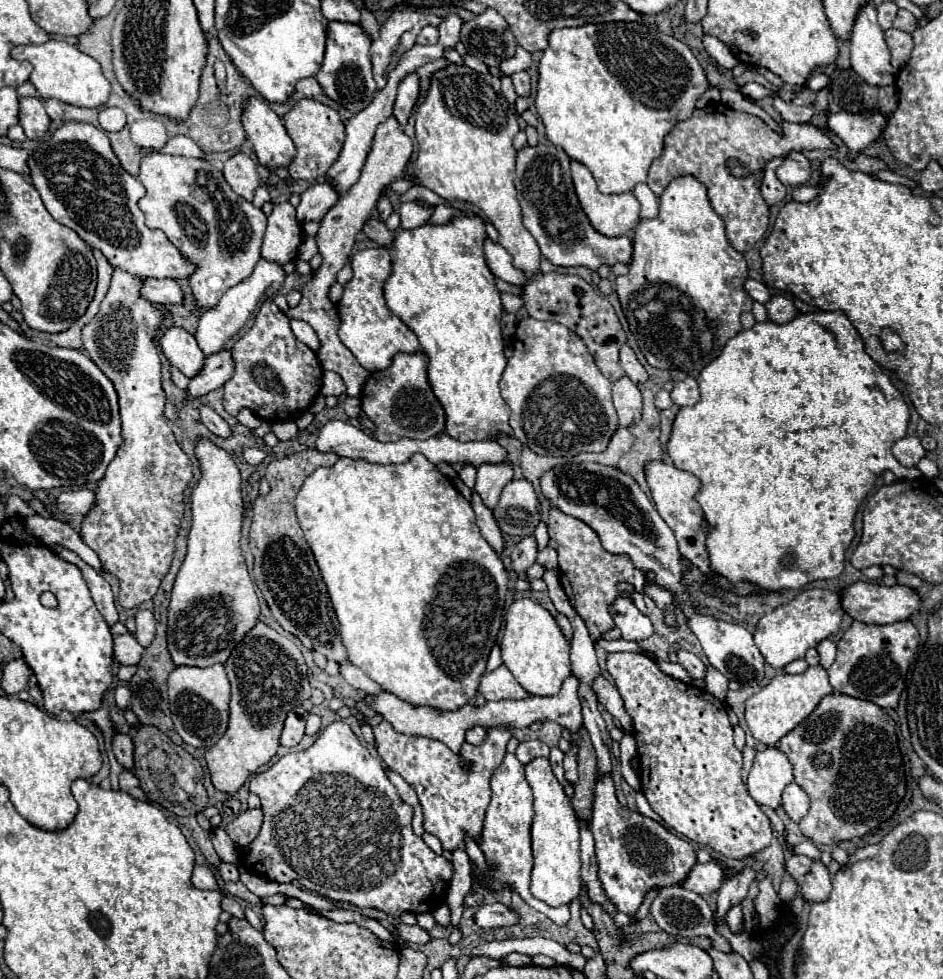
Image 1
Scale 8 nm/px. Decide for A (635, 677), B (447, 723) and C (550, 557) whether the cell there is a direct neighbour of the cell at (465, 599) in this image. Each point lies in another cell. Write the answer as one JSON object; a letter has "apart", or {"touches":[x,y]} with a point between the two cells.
{"A":"apart","B":{"touches":[424,705]},"C":"apart"}

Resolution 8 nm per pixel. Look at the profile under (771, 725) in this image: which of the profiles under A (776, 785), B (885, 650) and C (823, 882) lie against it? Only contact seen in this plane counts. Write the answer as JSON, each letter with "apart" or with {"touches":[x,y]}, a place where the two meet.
{"A":{"touches":[768,745]},"B":{"touches":[828,681]},"C":"apart"}

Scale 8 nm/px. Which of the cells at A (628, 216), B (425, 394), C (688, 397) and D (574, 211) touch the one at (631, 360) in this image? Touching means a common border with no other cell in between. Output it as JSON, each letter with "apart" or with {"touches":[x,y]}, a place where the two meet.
{"A":"apart","B":"apart","C":"apart","D":"apart"}

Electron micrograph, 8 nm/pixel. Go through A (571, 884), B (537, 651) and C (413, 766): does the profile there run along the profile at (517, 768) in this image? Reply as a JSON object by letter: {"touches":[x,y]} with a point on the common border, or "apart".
{"A":{"touches":[531,847]},"B":"apart","C":{"touches":[490,796]}}

